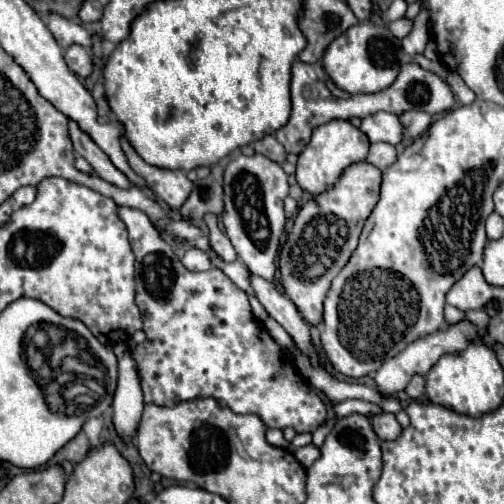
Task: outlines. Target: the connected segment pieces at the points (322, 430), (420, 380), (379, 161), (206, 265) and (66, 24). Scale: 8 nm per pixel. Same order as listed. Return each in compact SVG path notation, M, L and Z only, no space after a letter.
M338 416L336 418L332 418L332 420L328 420L326 424L322 424L314 434L312 434L312 444L316 446L316 448L320 448L322 444L324 444L324 438L328 436L328 432L332 430L332 426L336 424L336 420L338 420Z
M414 376L412 380L410 380L410 384L408 384L408 388L406 388L406 394L410 396L410 398L420 398L420 396L424 396L424 376Z
M378 142L378 144L370 144L370 152L368 152L368 158L366 158L370 164L374 164L376 168L384 170L388 168L390 164L396 162L396 150L392 144L384 144L384 142Z
M190 248L190 250L184 254L182 264L184 264L188 270L192 270L192 272L196 272L196 270L212 270L212 268L214 268L212 262L210 262L210 258L208 258L208 254L206 254L204 250L200 250L200 248Z
M54 12L46 14L46 24L62 48L68 48L72 44L92 48L92 34L82 24L70 20L70 18L64 18L60 14L54 14Z

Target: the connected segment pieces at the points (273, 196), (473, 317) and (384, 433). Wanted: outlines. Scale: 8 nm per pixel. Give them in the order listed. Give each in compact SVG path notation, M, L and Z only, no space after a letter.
M262 154L244 156L226 164L224 170L224 226L226 234L236 248L236 254L252 274L274 280L276 260L280 252L280 238L286 226L284 198L288 196L288 176L280 164Z
M471 310L466 312L465 319L469 320L480 330L487 326L490 317L483 310Z
M382 414L382 416L374 416L372 418L372 426L378 434L380 440L396 440L402 434L402 426L398 424L398 420L394 418L394 414Z

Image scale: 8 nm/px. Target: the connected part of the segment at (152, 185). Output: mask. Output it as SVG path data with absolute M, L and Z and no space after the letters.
M122 138L122 148L126 152L130 168L148 182L148 188L154 192L158 200L162 200L172 210L180 208L186 202L194 184L186 178L184 170L166 170L146 164L126 138Z

